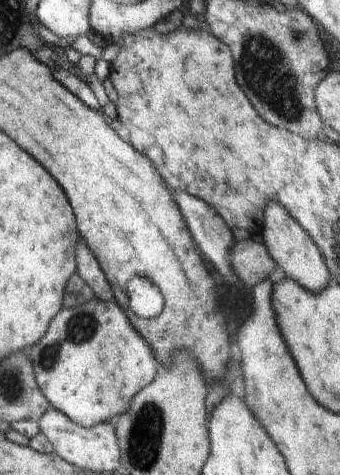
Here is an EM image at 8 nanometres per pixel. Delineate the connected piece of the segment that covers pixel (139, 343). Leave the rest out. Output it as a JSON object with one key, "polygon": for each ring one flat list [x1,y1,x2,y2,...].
{"polygon":[[98,301,76,309,64,309,64,313,52,321,52,329,48,329,46,335,32,347,32,359,36,361,35,377,42,395,57,410,68,413,68,417,85,428,116,423,116,419,130,409,134,395,144,385,152,383,158,367,148,343,134,329,130,329,128,319,118,309,118,305,100,305]]}

